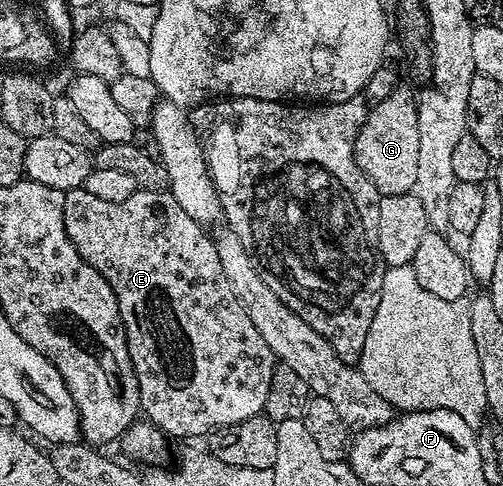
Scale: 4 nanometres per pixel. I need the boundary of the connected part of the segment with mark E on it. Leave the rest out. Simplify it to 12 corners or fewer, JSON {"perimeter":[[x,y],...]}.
{"perimeter":[[64,191],[111,284],[141,414],[208,436],[275,359],[173,195]]}

